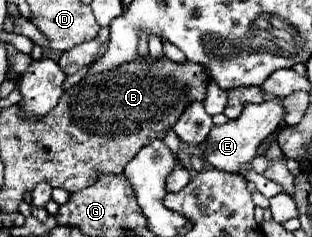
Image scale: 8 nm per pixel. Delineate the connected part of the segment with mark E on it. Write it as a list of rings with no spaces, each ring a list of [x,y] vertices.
[[[281,97],[263,101],[263,103],[245,103],[243,111],[241,111],[241,115],[237,119],[227,121],[225,125],[213,125],[211,127],[209,135],[205,137],[205,143],[199,145],[203,149],[201,155],[215,169],[243,175],[247,181],[253,182],[256,190],[268,199],[282,193],[281,186],[269,181],[265,176],[255,173],[250,168],[250,161],[251,157],[257,153],[261,141],[279,127],[283,117],[285,117],[285,105],[283,105]]]

